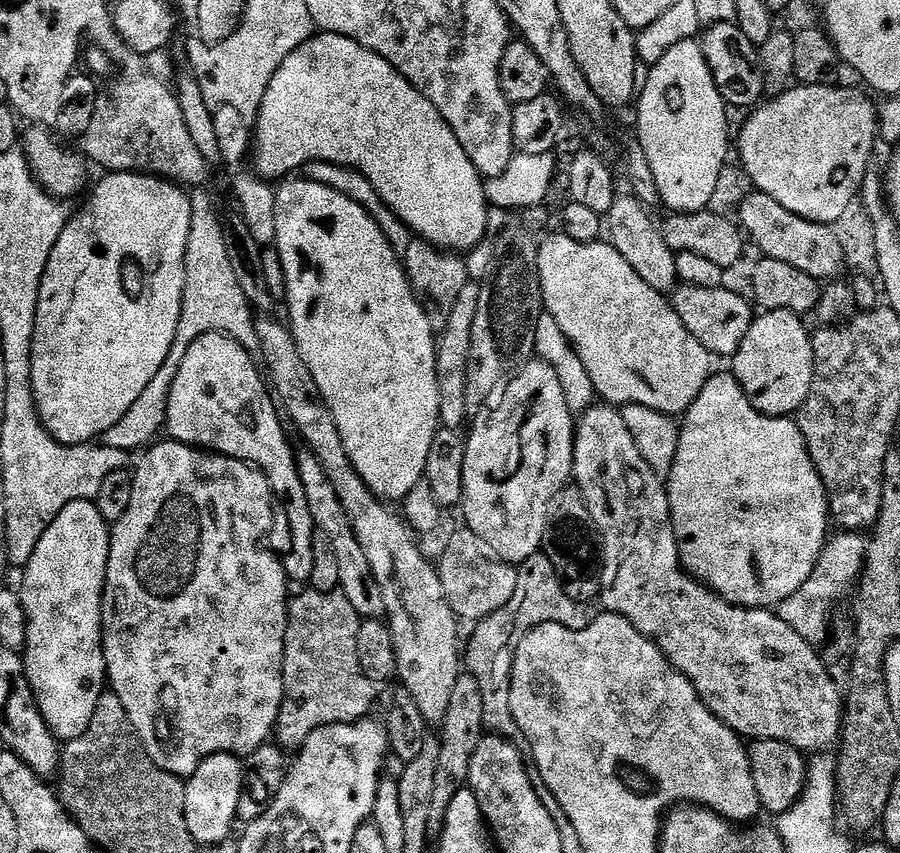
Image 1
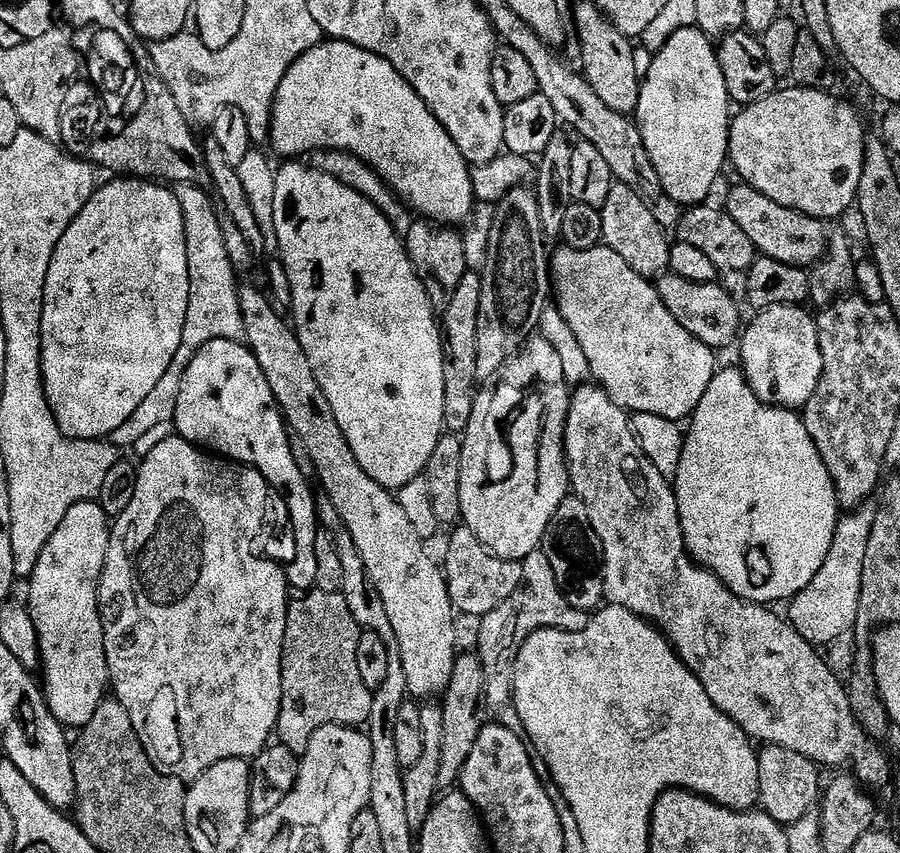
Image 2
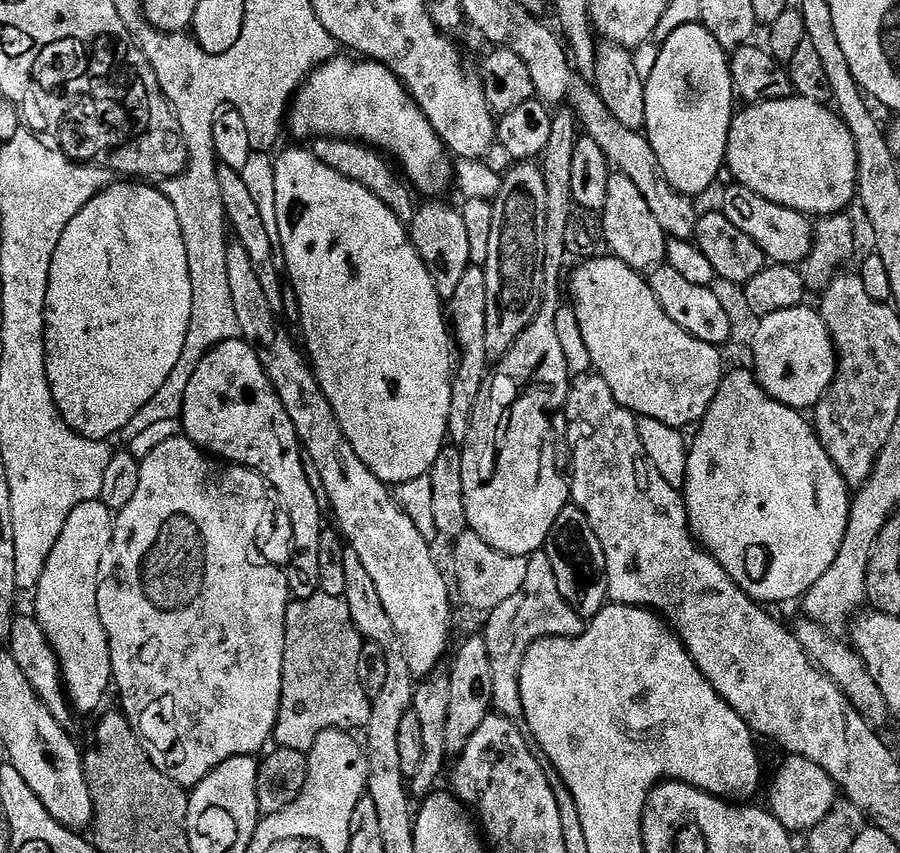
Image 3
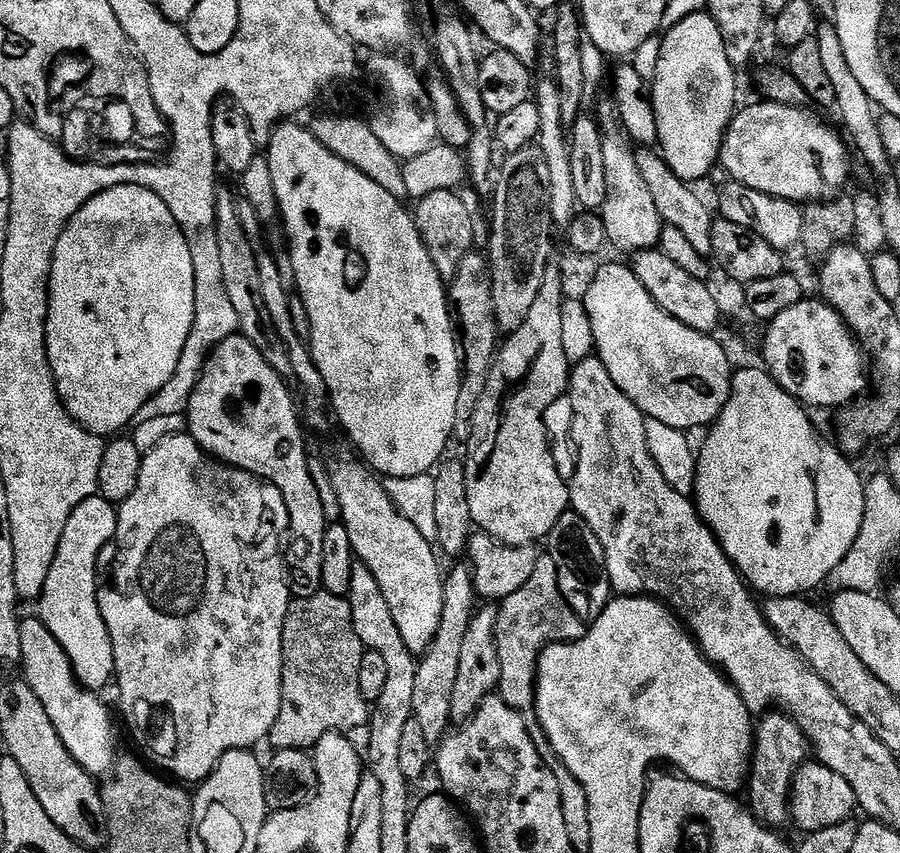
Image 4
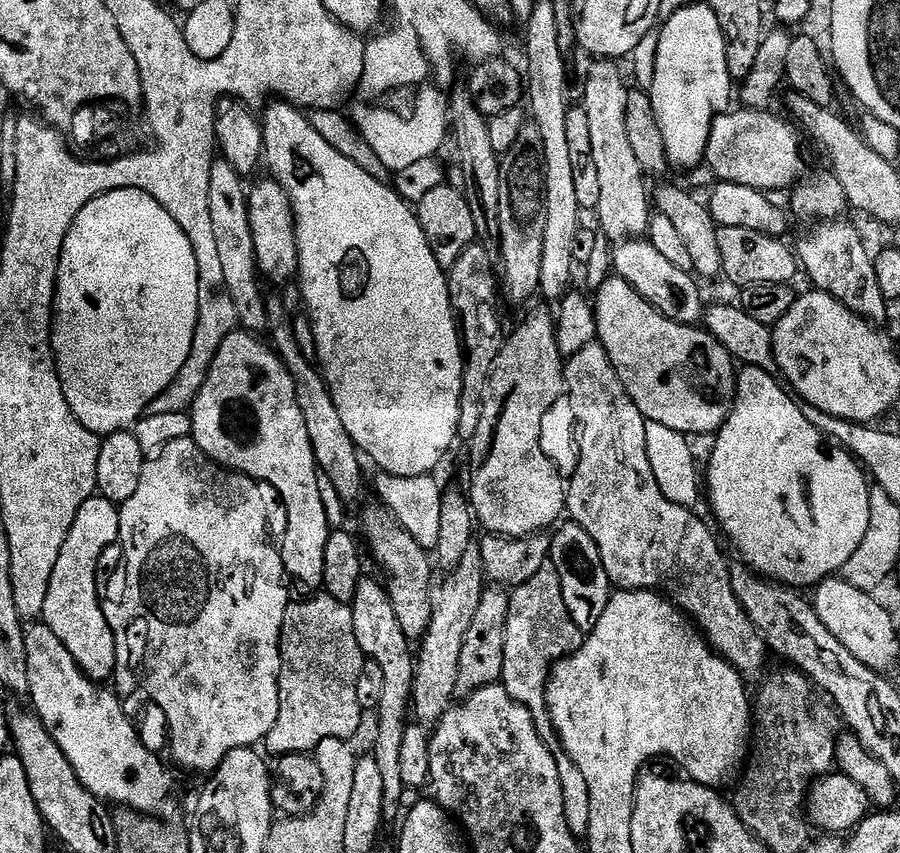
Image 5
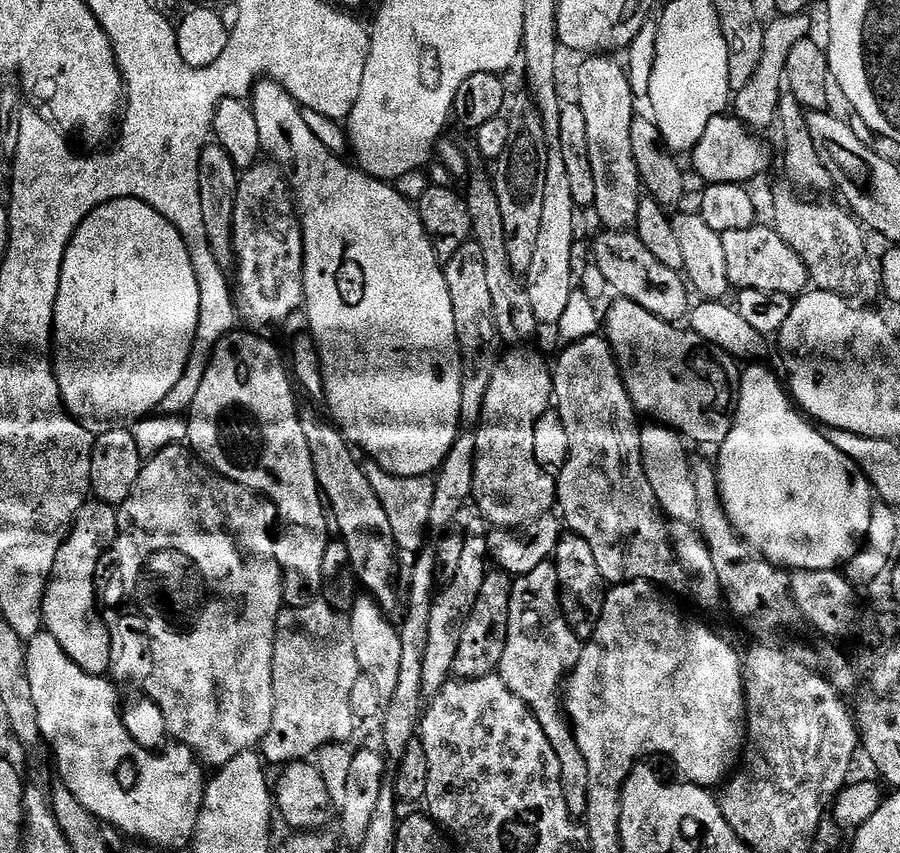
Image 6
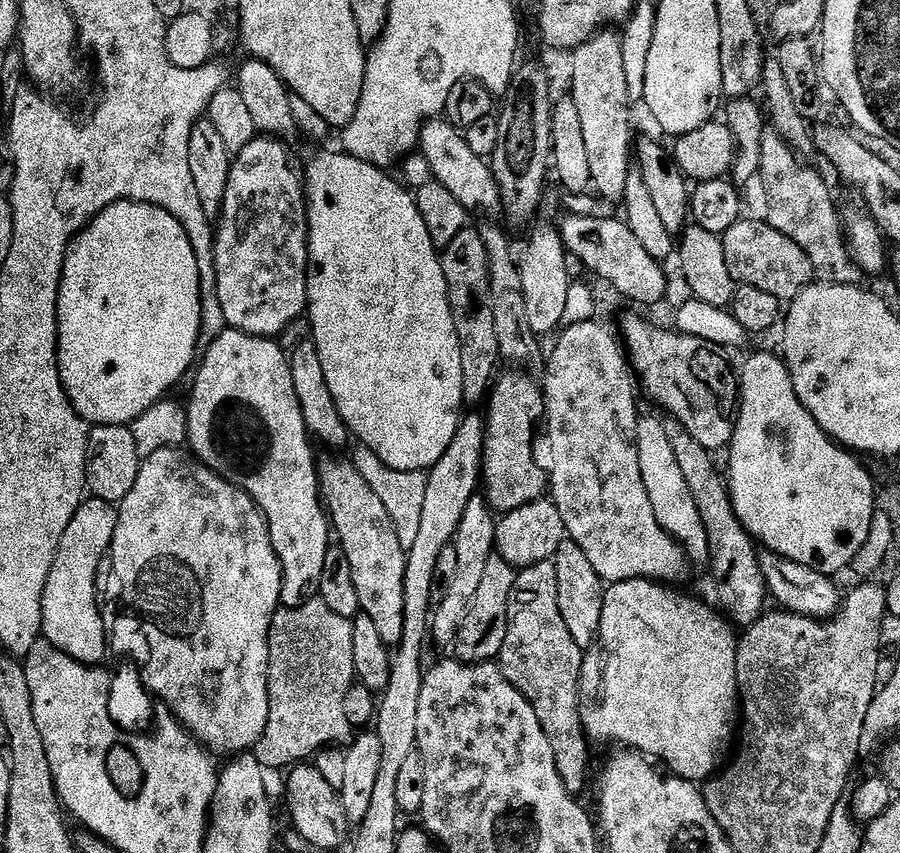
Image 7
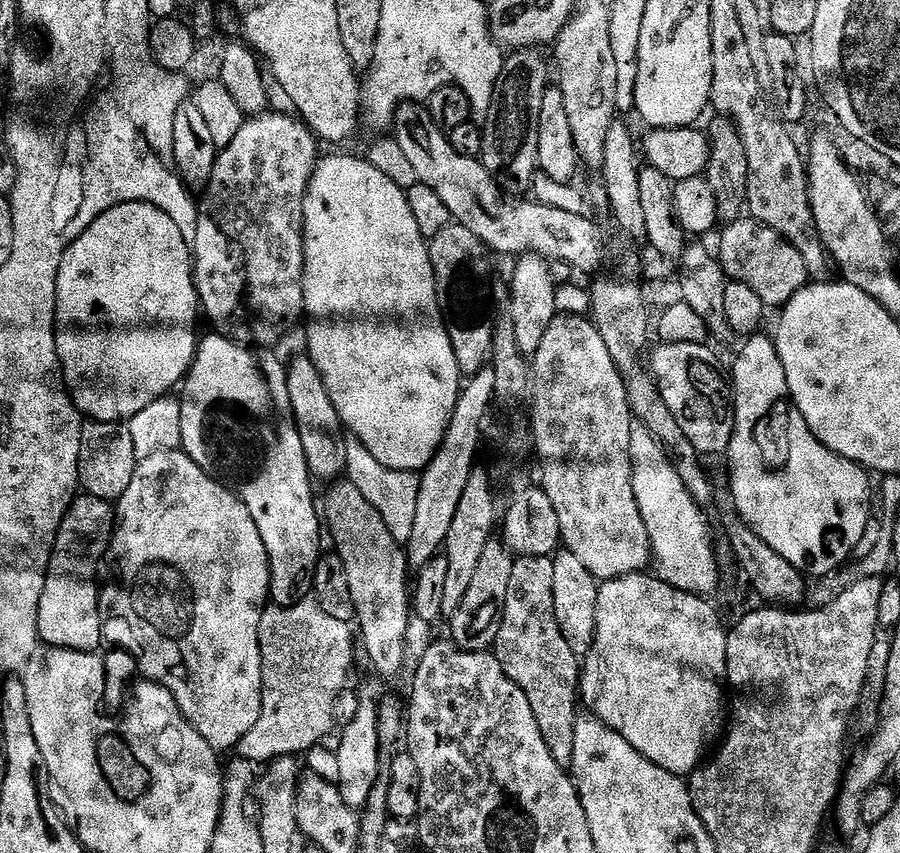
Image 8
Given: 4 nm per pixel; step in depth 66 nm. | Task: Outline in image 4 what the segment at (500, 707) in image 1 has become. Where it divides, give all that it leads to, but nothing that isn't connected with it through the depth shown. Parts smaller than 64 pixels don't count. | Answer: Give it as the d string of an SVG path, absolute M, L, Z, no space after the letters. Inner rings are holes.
M541 554L534 566L534 574L530 574L526 586L522 586L522 590L510 594L510 598L503 600L496 614L496 646L498 648L498 666L500 667L498 695L506 702L506 706L510 706L510 710L519 714L522 722L526 722L530 726L536 724L534 679L536 663L540 660L541 654L551 644L571 644L574 640L581 640L585 631L585 621L576 617L562 598L558 586L558 570L554 570L554 562L547 554Z

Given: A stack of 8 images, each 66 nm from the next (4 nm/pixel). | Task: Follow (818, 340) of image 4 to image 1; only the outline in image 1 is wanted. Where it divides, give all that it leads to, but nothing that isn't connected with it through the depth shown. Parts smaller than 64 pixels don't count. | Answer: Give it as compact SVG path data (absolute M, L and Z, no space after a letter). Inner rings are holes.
M786 310L757 315L742 338L736 355L731 357L730 371L750 402L767 416L791 417L810 394L816 363L812 349L812 332L799 316Z

